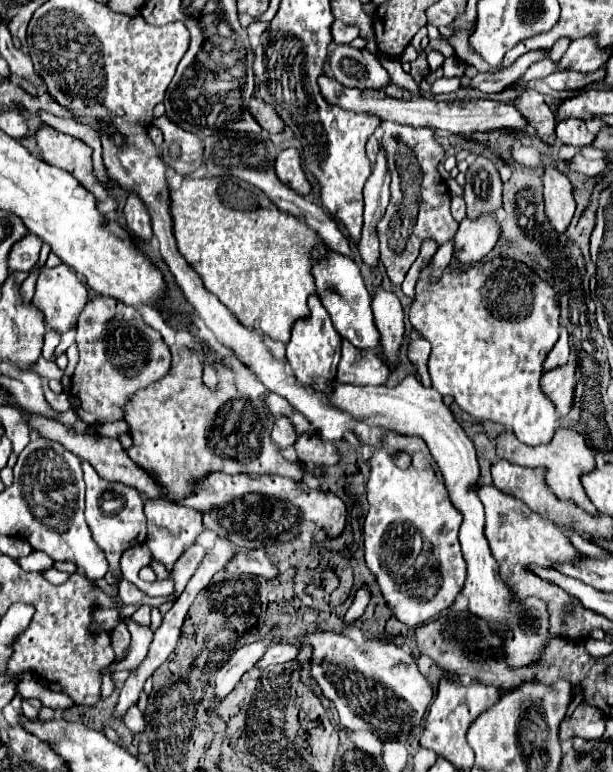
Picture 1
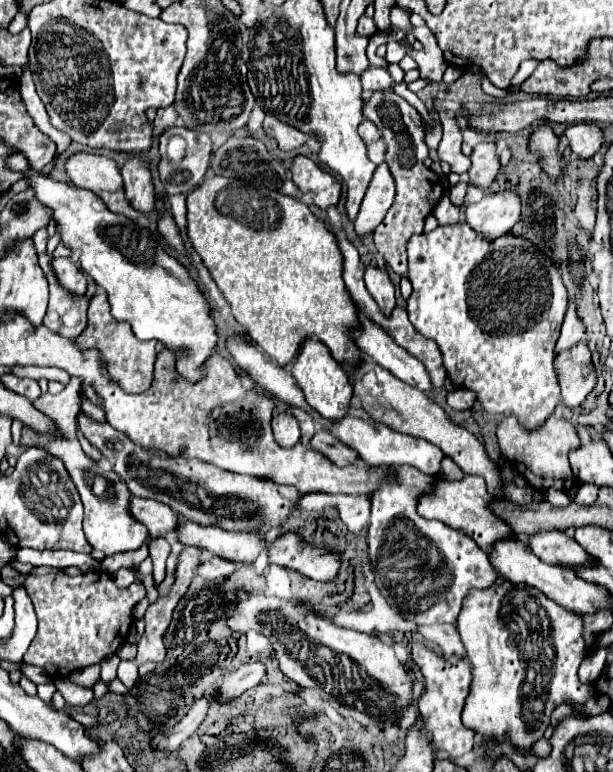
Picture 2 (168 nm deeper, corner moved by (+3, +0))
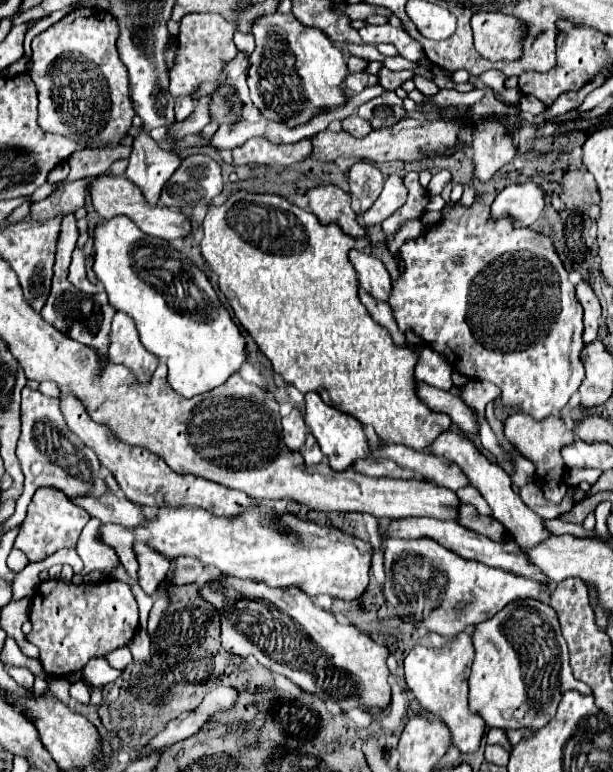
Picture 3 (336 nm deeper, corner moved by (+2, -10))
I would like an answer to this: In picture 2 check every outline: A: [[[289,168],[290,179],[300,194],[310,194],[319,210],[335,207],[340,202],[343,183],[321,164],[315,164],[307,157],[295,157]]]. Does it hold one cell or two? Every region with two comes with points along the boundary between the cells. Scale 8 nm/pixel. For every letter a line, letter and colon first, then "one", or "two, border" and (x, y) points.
A: one

